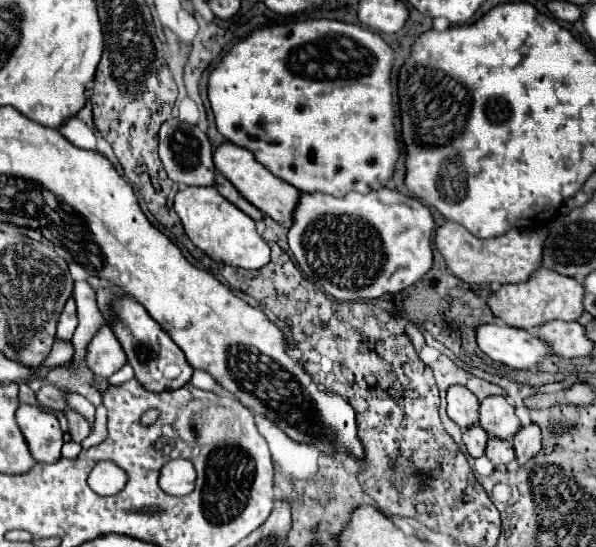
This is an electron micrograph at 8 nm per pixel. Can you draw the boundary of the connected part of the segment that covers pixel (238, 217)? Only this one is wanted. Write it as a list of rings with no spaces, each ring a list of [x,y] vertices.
[[[183,186],[175,196],[173,208],[181,218],[189,240],[209,258],[245,270],[259,270],[269,262],[269,246],[255,232],[255,222],[245,212],[237,210],[237,206],[229,204],[215,188]]]

